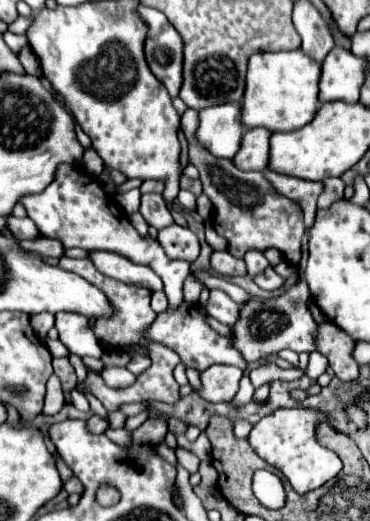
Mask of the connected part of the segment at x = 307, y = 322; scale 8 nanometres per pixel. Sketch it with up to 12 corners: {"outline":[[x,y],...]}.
{"outline":[[302,239],[298,282],[276,298],[250,298],[232,324],[246,364],[284,348],[314,352]]}

